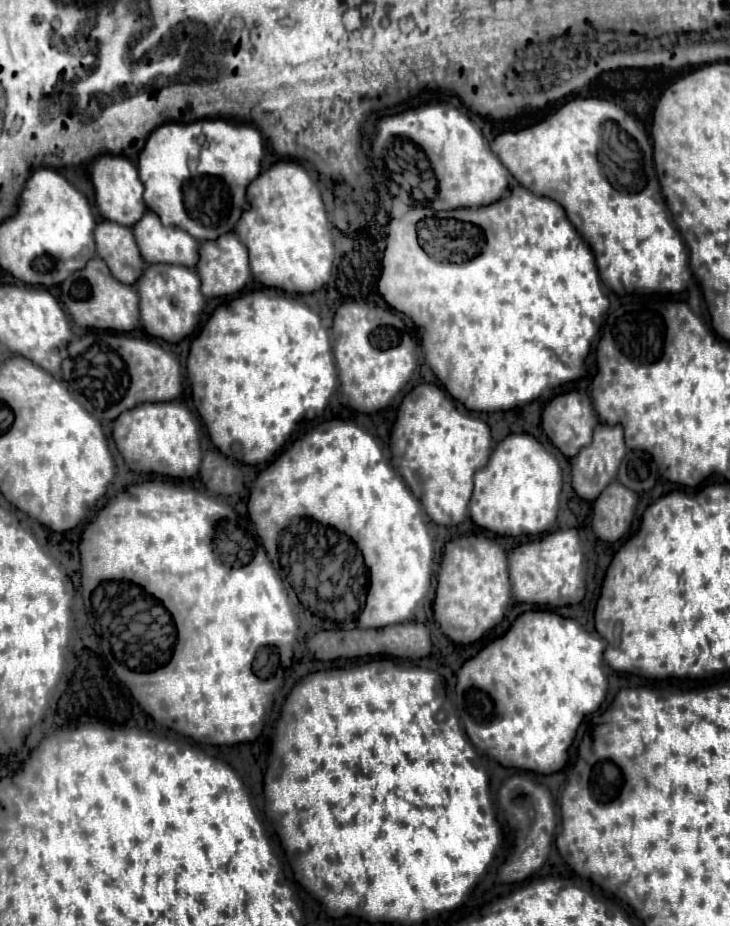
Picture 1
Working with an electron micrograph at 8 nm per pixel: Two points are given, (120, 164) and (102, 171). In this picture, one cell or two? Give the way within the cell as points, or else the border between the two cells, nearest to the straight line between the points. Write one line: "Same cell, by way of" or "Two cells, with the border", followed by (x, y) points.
Same cell, by way of (111, 164)

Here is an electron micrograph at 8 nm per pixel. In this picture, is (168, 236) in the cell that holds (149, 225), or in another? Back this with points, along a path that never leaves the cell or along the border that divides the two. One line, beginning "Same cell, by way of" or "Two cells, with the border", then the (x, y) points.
Same cell, by way of (156, 230)

